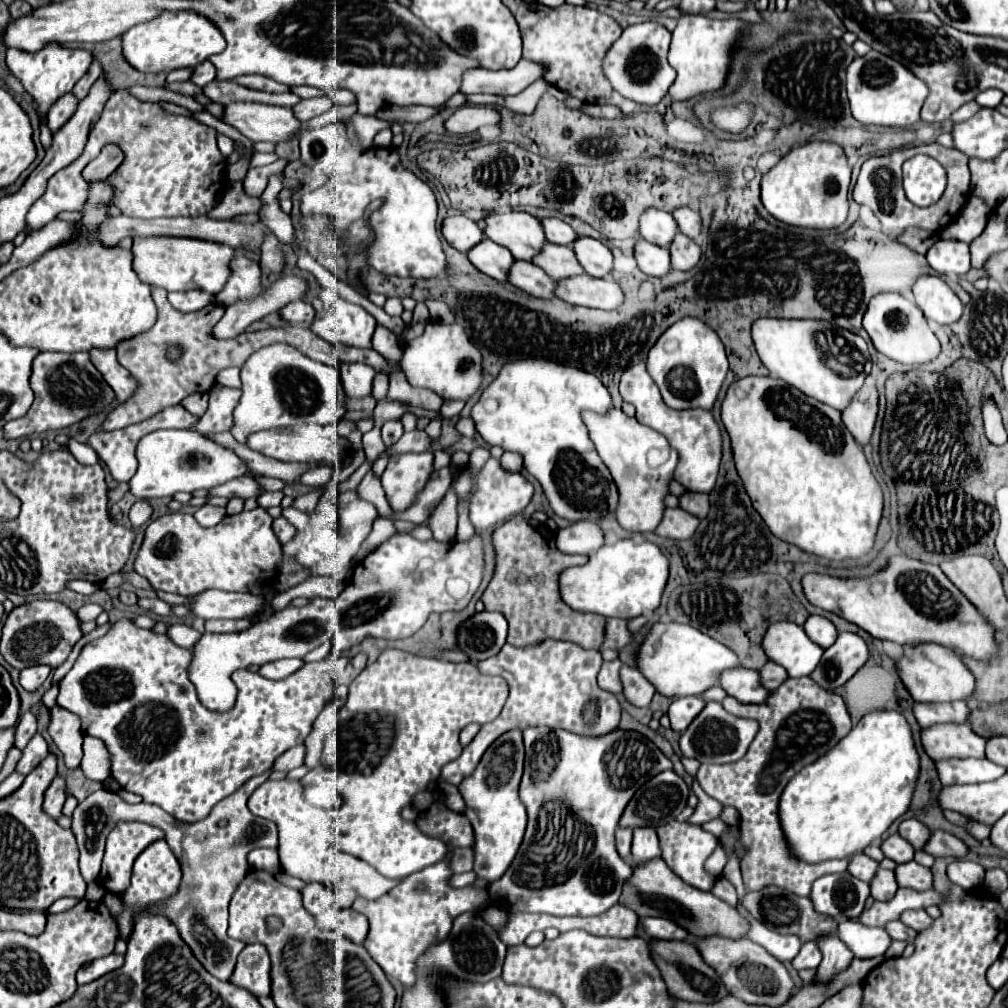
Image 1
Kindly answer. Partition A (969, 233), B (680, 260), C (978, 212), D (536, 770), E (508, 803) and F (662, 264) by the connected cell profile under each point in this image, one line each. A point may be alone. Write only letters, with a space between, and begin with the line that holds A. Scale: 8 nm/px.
A C
B
D
E
F

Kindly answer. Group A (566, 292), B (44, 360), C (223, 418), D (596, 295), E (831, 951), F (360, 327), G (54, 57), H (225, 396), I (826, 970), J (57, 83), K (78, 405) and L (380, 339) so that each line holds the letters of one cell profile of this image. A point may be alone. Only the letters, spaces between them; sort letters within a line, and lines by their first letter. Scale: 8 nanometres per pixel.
A D
B K
C H
E I
F
G J
L

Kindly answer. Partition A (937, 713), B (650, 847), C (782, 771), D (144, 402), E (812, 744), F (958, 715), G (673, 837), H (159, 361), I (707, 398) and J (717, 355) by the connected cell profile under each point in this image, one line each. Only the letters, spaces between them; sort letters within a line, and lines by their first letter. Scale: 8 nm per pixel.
A F
B
C E
D H
G
I J

